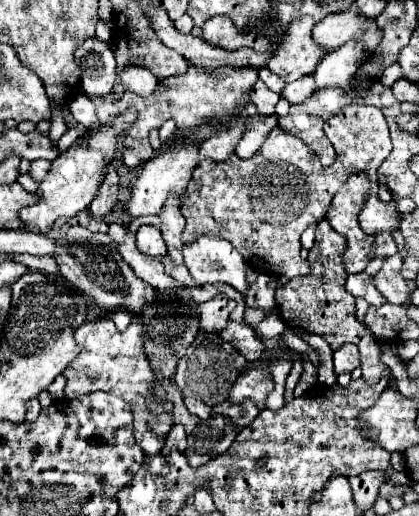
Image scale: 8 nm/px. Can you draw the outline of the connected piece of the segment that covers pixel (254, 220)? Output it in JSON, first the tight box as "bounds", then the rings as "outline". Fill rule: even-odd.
{"bounds":[181,105,403,277],"outline":[[[349,105],[343,107],[337,115],[328,119],[324,128],[328,128],[328,139],[337,150],[337,159],[333,165],[323,167],[317,157],[311,153],[309,147],[305,147],[305,143],[293,135],[289,135],[283,129],[273,127],[261,147],[261,151],[257,151],[253,157],[249,159],[239,159],[235,153],[225,159],[225,161],[211,161],[205,159],[199,163],[199,167],[193,171],[193,179],[189,181],[187,187],[187,195],[183,199],[181,211],[183,217],[187,219],[185,231],[183,231],[183,243],[191,243],[195,241],[199,235],[211,235],[211,237],[221,237],[227,239],[245,259],[251,267],[255,267],[261,273],[271,273],[271,275],[285,275],[285,277],[299,277],[299,275],[307,275],[309,273],[309,263],[305,259],[301,259],[299,251],[301,251],[301,233],[311,225],[311,223],[319,223],[325,219],[325,213],[331,205],[333,195],[337,193],[337,189],[349,179],[351,173],[363,169],[367,171],[369,179],[375,179],[371,183],[371,193],[369,199],[359,215],[359,223],[361,229],[369,235],[377,235],[377,233],[393,233],[399,229],[403,215],[397,211],[395,203],[383,203],[377,197],[377,189],[379,189],[379,181],[377,181],[377,169],[379,165],[385,161],[385,157],[389,157],[391,153],[391,139],[389,139],[389,129],[387,129],[387,121],[383,117],[383,113],[377,107],[371,105]]]}

